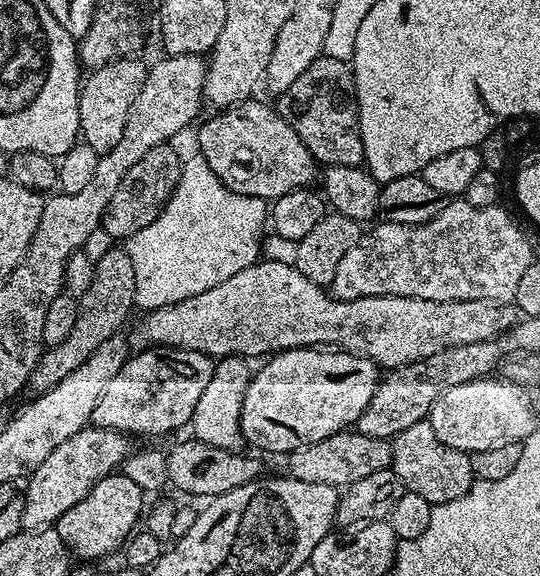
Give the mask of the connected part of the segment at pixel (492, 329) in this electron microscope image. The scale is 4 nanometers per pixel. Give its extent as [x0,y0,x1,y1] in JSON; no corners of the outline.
[147,259,518,371]

